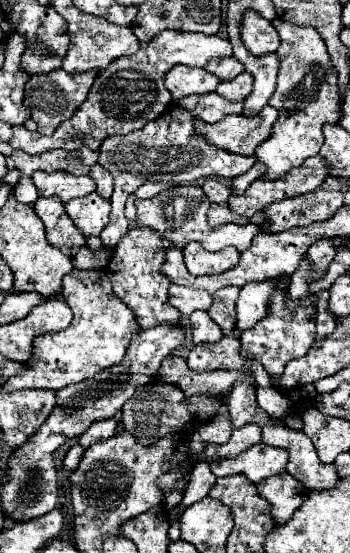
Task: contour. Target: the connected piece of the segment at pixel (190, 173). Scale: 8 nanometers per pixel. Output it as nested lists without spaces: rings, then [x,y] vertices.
[[[171,104],[159,118],[149,120],[141,130],[131,132],[129,136],[109,136],[101,144],[99,164],[107,168],[115,178],[115,190],[111,194],[111,218],[109,224],[101,232],[101,242],[107,248],[115,248],[121,240],[121,236],[127,234],[127,218],[123,214],[125,200],[129,194],[133,194],[141,184],[153,180],[153,182],[179,182],[189,184],[199,178],[207,176],[221,176],[221,178],[235,178],[245,174],[255,162],[253,158],[233,154],[229,150],[215,148],[207,142],[203,134],[195,132],[193,126],[193,114],[185,108],[179,108],[177,104]]]

